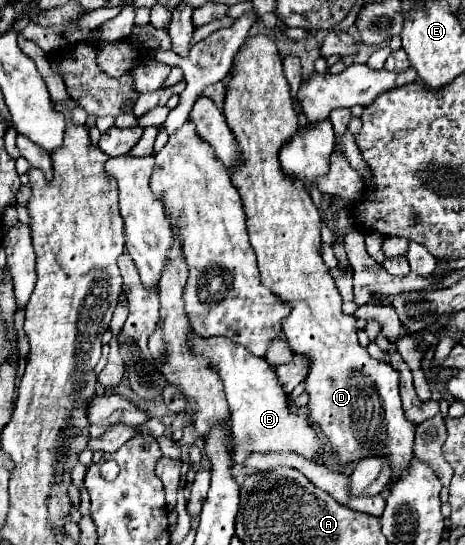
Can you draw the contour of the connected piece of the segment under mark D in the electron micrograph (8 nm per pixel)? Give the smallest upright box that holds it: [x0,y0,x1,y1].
[223,35,415,479]

